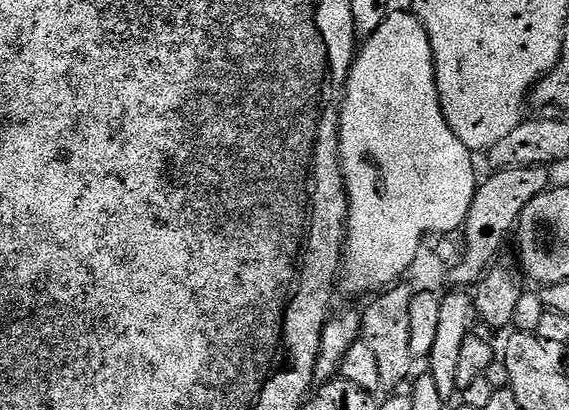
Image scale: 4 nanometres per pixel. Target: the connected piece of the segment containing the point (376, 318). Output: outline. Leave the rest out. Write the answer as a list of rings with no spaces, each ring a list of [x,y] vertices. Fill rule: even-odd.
[[[399,282],[385,290],[379,291],[366,309],[361,309],[362,335],[361,339],[368,342],[368,347],[374,352],[380,369],[380,382],[383,389],[398,390],[410,376],[410,371],[416,367],[410,344],[410,309],[415,289],[409,288],[406,282]]]

